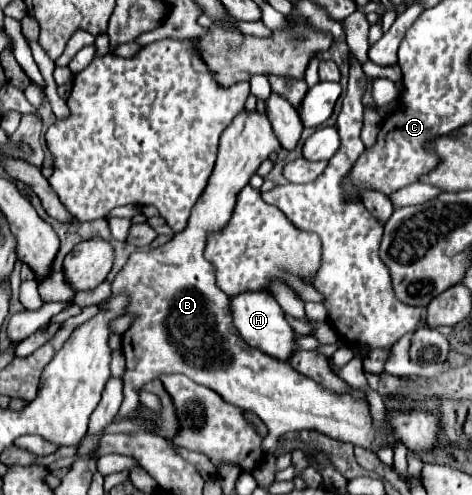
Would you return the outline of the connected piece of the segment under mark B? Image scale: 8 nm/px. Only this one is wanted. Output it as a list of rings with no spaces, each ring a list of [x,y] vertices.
[[[243,111],[241,115],[237,115],[233,119],[233,123],[225,129],[225,133],[221,135],[219,141],[219,155],[217,155],[217,163],[215,169],[207,181],[205,191],[201,193],[199,201],[193,205],[191,209],[191,217],[187,221],[187,227],[181,231],[181,235],[177,233],[169,243],[153,249],[153,251],[137,251],[129,257],[127,265],[117,273],[115,281],[113,281],[113,293],[127,293],[129,295],[129,309],[127,313],[135,313],[137,319],[131,325],[131,329],[123,335],[123,343],[121,343],[121,351],[125,355],[125,399],[123,405],[119,409],[119,415],[114,421],[121,421],[121,417],[125,417],[129,411],[133,411],[139,403],[139,389],[151,381],[157,379],[157,375],[165,375],[163,371],[175,371],[175,373],[183,373],[189,379],[193,379],[195,383],[201,383],[205,387],[211,387],[215,393],[219,393],[225,403],[237,405],[245,411],[253,411],[267,427],[267,443],[265,443],[265,451],[273,453],[275,445],[279,443],[279,439],[289,433],[289,431],[301,431],[301,429],[313,429],[313,431],[321,431],[333,439],[345,441],[345,443],[353,443],[355,447],[363,447],[371,453],[377,453],[383,447],[391,447],[395,449],[397,443],[403,443],[407,447],[407,451],[413,453],[429,453],[435,451],[441,445],[441,423],[439,417],[435,417],[431,411],[387,411],[387,423],[391,429],[385,427],[375,427],[373,425],[373,417],[369,411],[369,403],[365,399],[355,399],[349,393],[333,393],[325,387],[321,387],[319,383],[315,383],[313,379],[301,375],[299,371],[295,371],[289,363],[281,363],[257,349],[249,349],[247,343],[241,339],[239,331],[233,327],[233,317],[229,311],[229,297],[217,287],[215,281],[215,271],[213,265],[203,257],[205,245],[209,241],[209,235],[221,231],[231,215],[233,215],[233,207],[237,201],[239,191],[249,183],[251,175],[257,171],[257,167],[277,149],[277,137],[271,131],[271,123],[267,119],[267,115],[261,115],[259,111],[255,113],[247,113]]]

